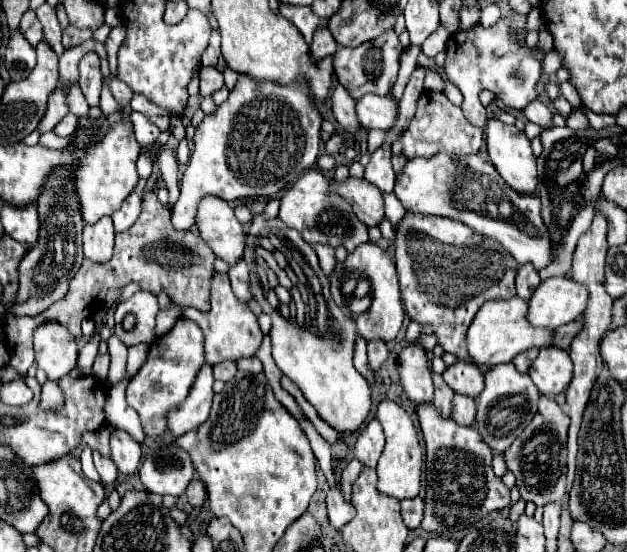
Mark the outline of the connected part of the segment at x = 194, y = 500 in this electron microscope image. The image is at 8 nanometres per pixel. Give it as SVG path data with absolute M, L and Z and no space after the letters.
M198 478L192 480L190 486L188 486L188 490L186 490L186 496L188 496L188 502L192 506L202 506L204 500L206 500L206 488L204 488L204 484Z

